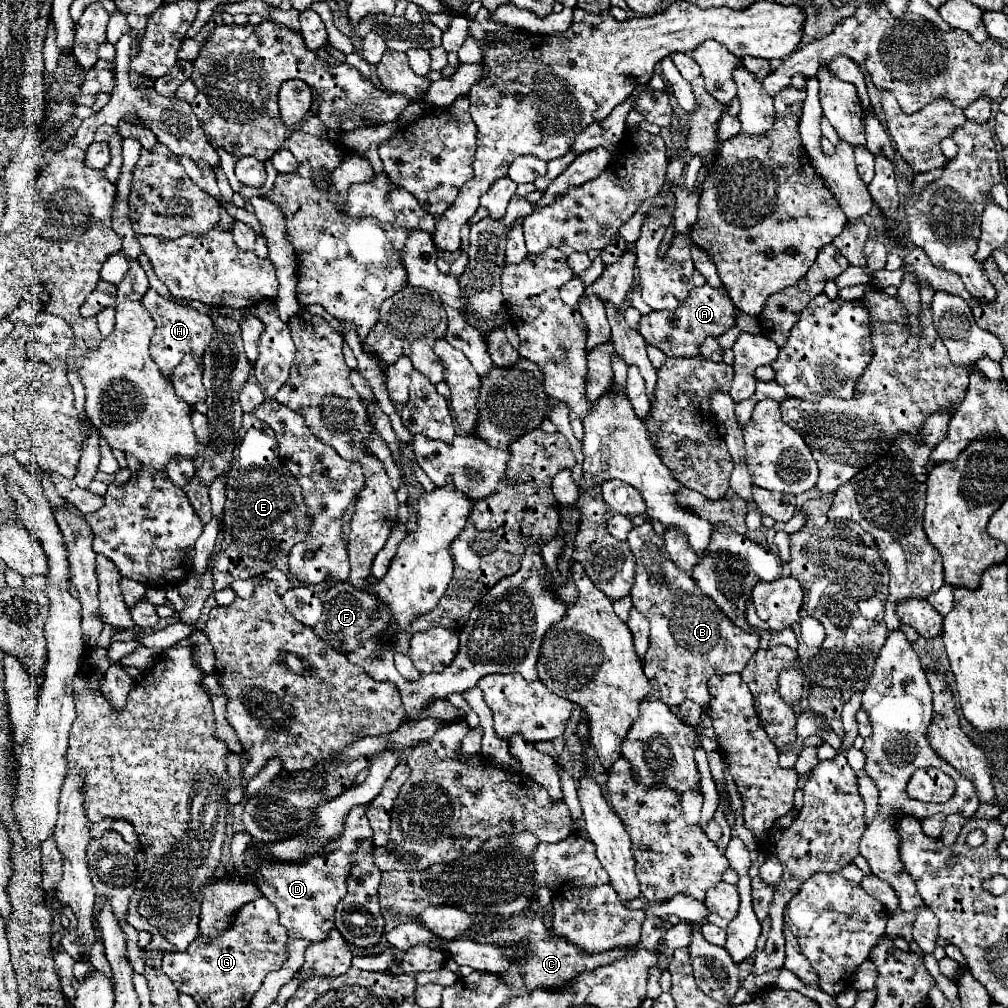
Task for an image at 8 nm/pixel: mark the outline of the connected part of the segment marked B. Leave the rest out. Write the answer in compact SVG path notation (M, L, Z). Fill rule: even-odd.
M650 522L636 526L632 536L628 536L628 544L636 558L636 582L630 598L650 622L650 646L644 656L644 674L658 688L664 704L674 706L692 700L700 706L708 706L708 678L714 674L740 672L748 664L752 652L758 650L758 634L736 628L708 596L702 596L696 582L672 564L664 552L664 538L654 532Z

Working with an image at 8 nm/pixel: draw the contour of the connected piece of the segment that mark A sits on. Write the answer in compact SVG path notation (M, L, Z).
M704 284L688 294L688 300L676 312L650 312L640 318L640 334L646 342L662 348L670 358L690 358L698 354L698 346L706 336L718 336L734 324L734 304L726 292L716 292Z

